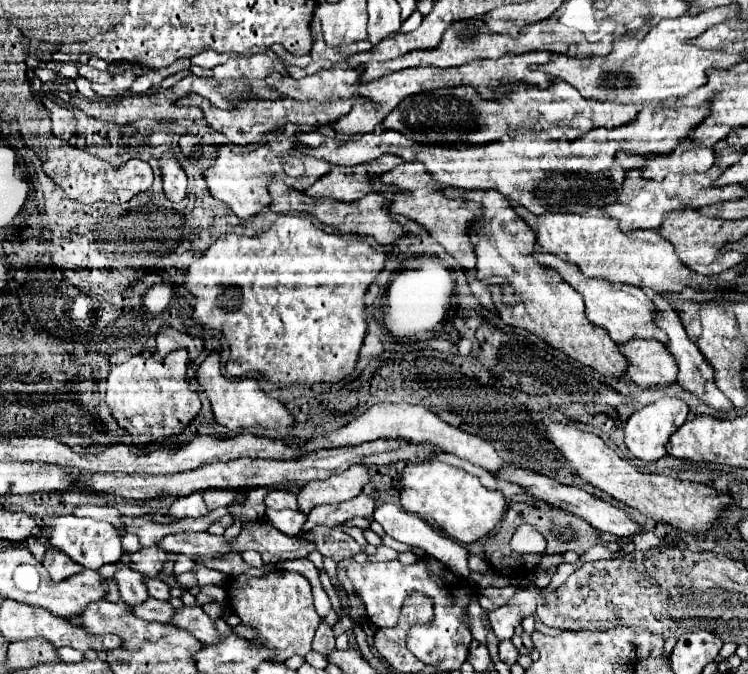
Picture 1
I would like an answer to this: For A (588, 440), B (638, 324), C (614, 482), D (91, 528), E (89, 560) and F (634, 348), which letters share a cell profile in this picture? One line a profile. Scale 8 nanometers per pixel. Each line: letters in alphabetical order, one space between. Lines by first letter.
A C
B
D E
F

